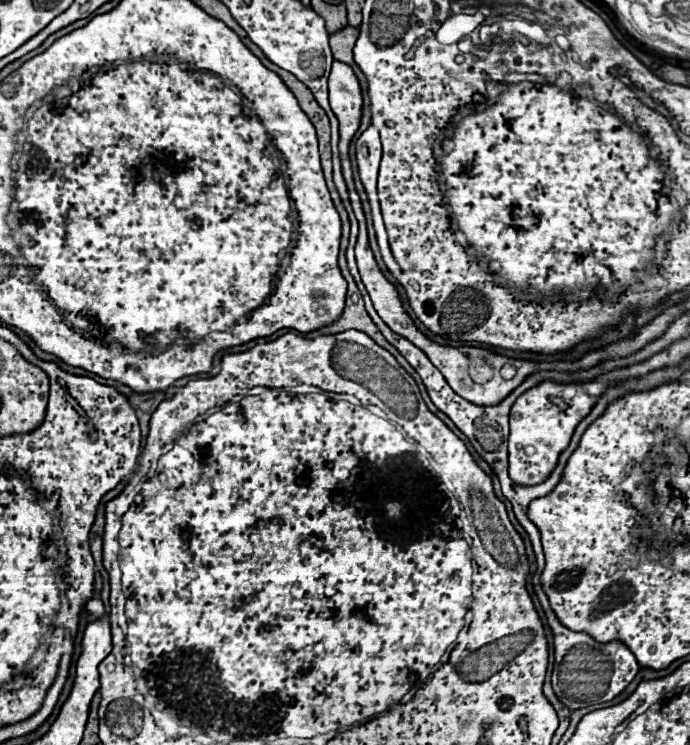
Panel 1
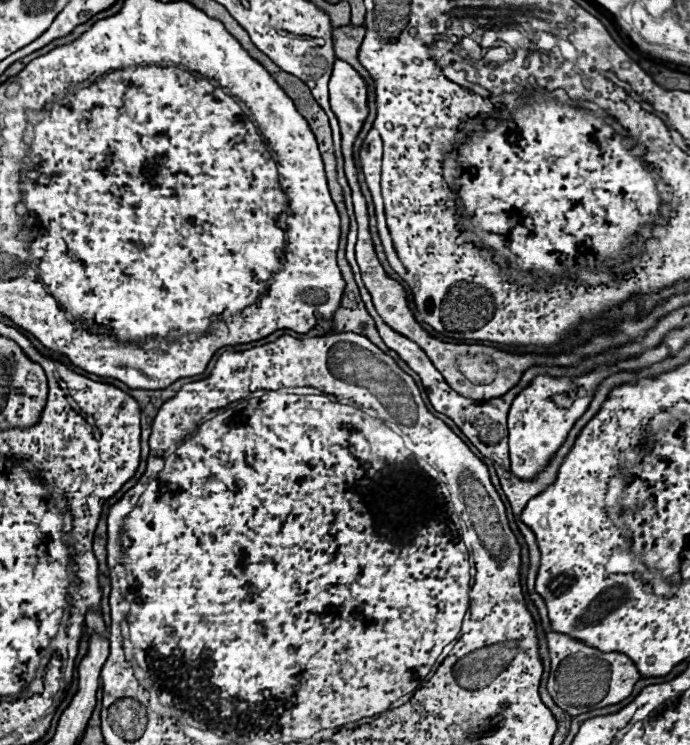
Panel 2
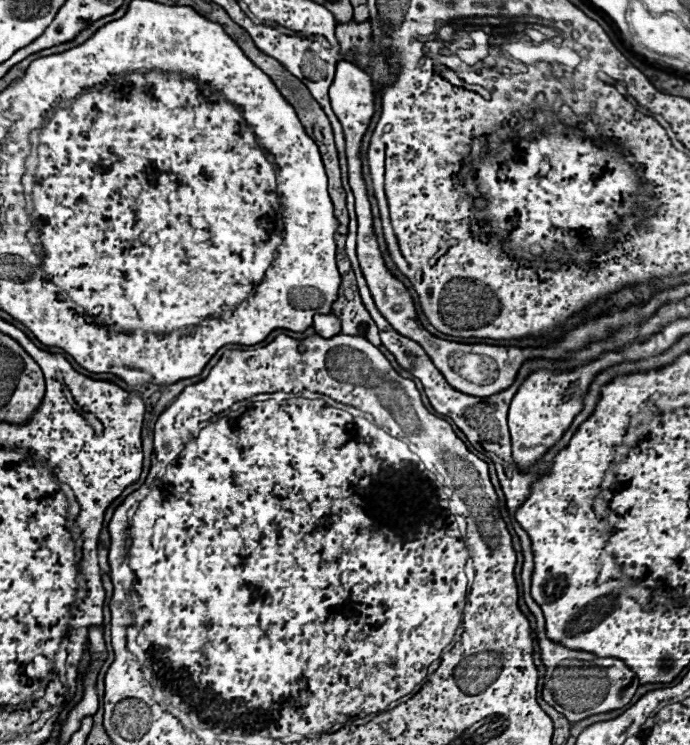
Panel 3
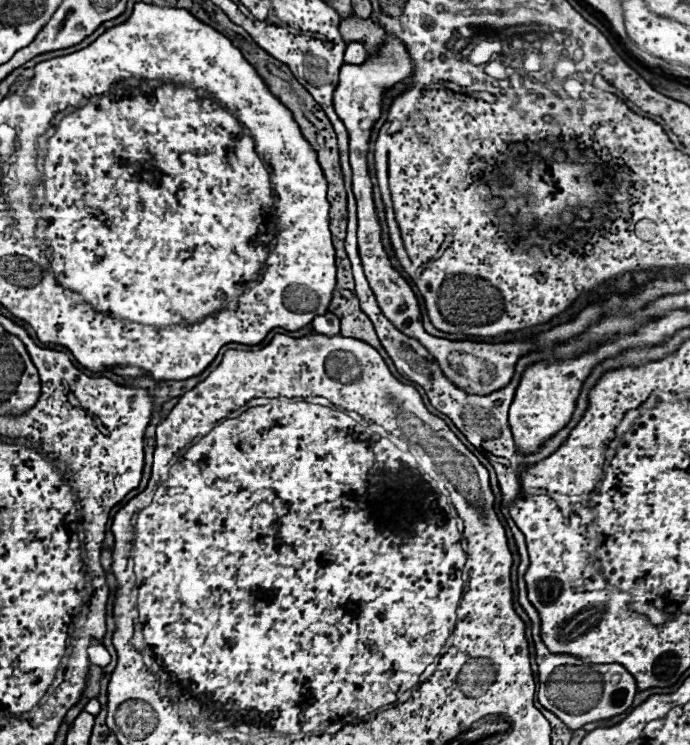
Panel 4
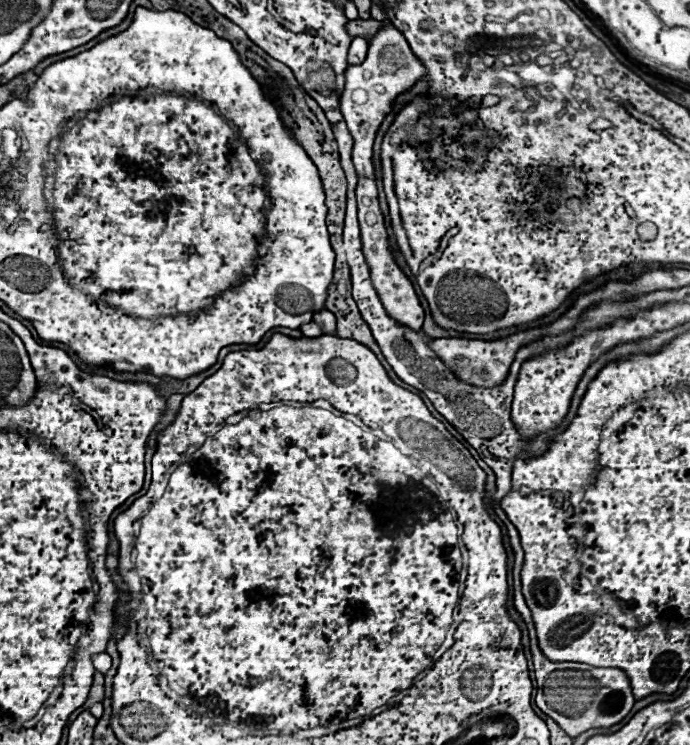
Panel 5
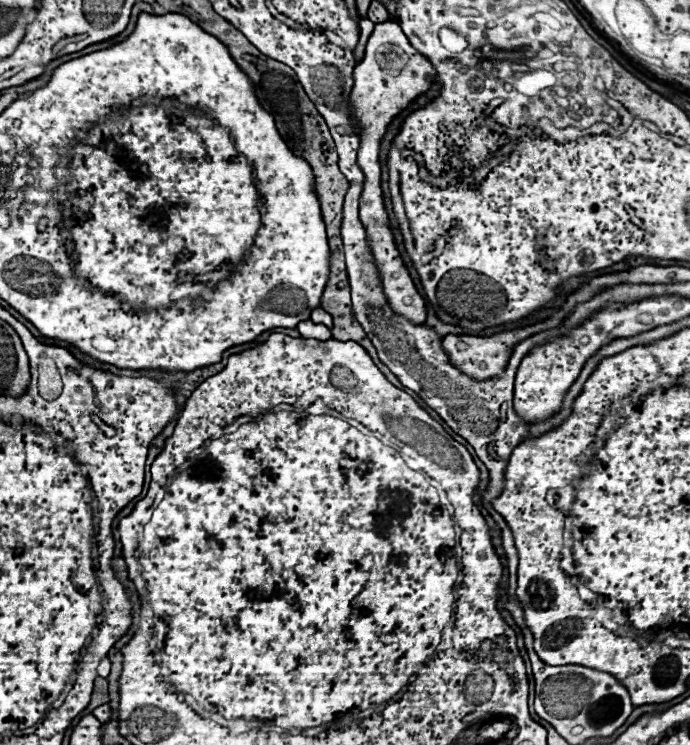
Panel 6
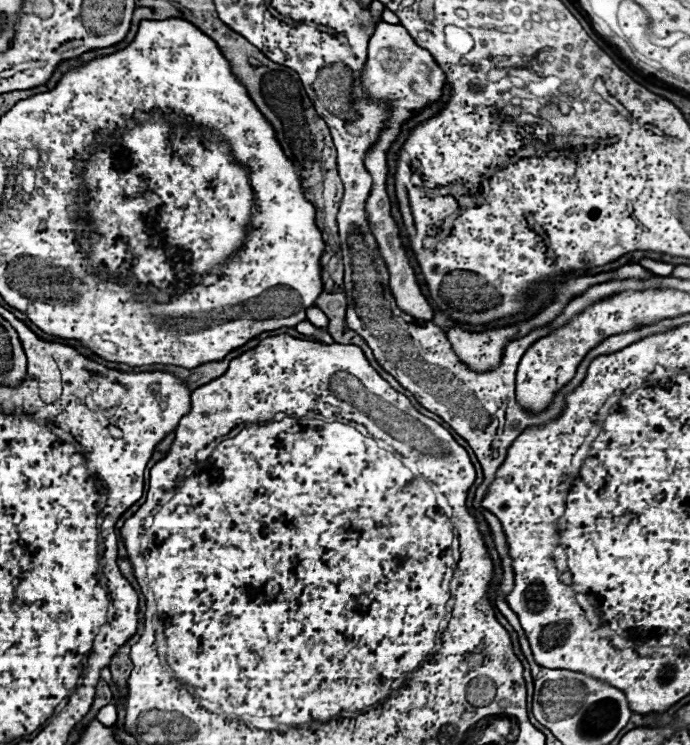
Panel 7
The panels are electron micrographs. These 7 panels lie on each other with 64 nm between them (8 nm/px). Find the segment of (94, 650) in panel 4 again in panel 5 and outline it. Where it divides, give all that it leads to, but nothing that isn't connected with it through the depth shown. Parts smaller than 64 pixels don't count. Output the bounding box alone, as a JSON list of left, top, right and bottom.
[92,652,112,675]

